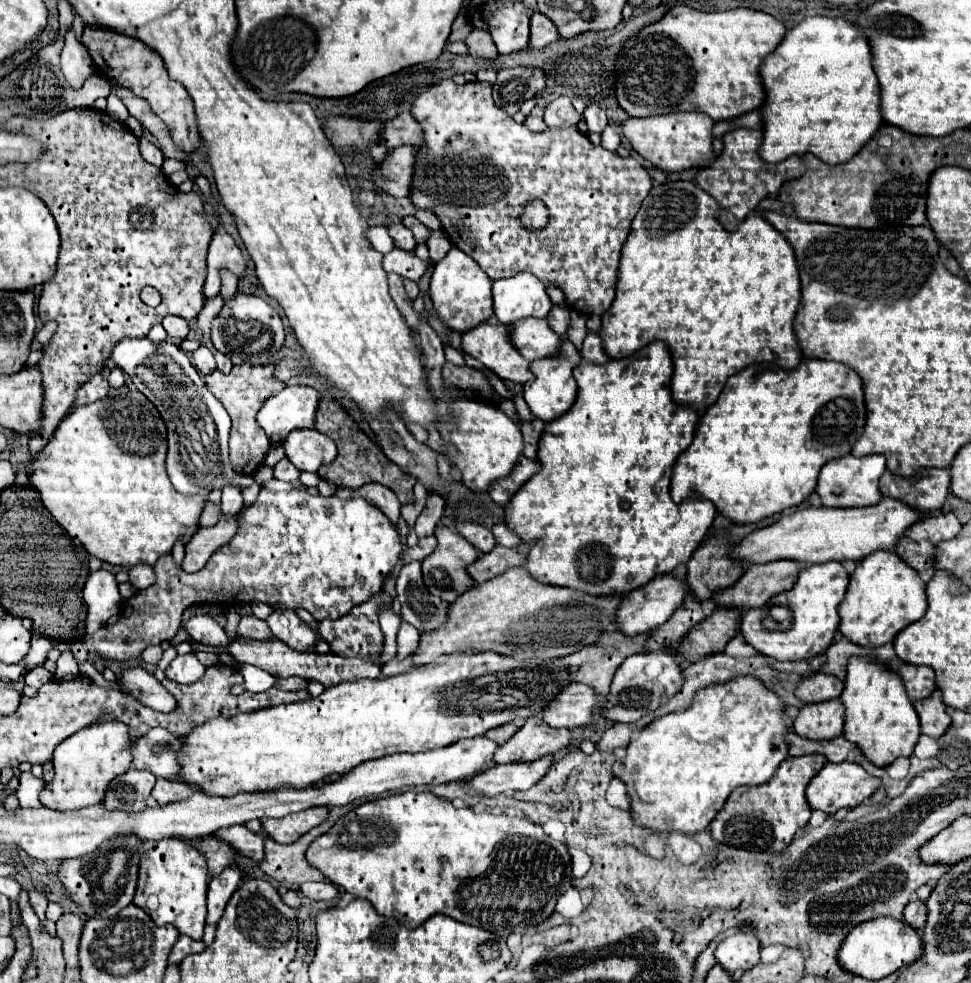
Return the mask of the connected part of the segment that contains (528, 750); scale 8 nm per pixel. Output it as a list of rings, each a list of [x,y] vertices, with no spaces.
[[[539,715],[527,719],[525,725],[495,753],[495,763],[535,761],[545,755],[555,755],[573,743],[569,729],[553,729]]]

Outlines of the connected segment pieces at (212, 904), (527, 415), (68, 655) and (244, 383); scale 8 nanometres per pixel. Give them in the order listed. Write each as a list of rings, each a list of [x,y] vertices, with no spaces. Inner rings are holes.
[[[231,865],[221,871],[221,875],[213,877],[209,883],[209,893],[207,893],[207,923],[217,923],[223,915],[223,909],[233,895],[233,891],[241,885],[241,869]]]
[[[522,393],[517,394],[513,398],[513,402],[517,409],[517,412],[519,413],[519,416],[528,422],[532,421],[533,415],[523,398],[523,394]]]
[[[52,639],[53,647],[58,650],[63,650],[59,661],[57,661],[57,671],[55,671],[55,679],[59,681],[71,681],[79,677],[79,665],[70,651],[68,643],[63,641],[55,641]]]
[[[241,363],[241,365],[235,365],[229,375],[225,375],[221,371],[213,371],[205,377],[205,385],[209,387],[209,391],[221,401],[221,405],[227,409],[227,413],[233,419],[231,439],[229,439],[229,455],[231,455],[233,469],[241,475],[255,475],[255,471],[263,465],[265,455],[271,447],[269,437],[257,423],[257,411],[269,397],[273,397],[281,389],[285,389],[285,383],[279,381],[273,375],[273,371],[275,371],[275,365],[253,367],[249,363]]]

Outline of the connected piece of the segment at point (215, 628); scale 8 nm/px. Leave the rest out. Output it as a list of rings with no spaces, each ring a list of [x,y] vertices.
[[[193,615],[187,621],[185,629],[197,643],[205,643],[205,645],[227,645],[229,643],[223,627],[209,615]]]

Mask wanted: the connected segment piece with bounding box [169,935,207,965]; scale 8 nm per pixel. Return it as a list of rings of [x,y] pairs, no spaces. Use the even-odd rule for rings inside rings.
[[[181,935],[179,939],[177,939],[177,943],[173,945],[173,949],[171,949],[171,955],[169,955],[169,963],[181,963],[181,959],[183,957],[187,957],[187,955],[191,955],[191,953],[201,953],[201,951],[205,951],[205,943],[203,941],[195,941],[195,939],[189,939],[189,937],[185,937],[185,935]]]

